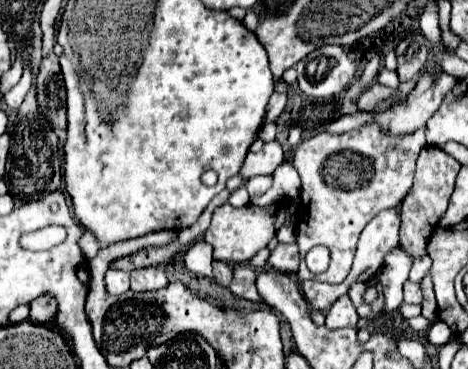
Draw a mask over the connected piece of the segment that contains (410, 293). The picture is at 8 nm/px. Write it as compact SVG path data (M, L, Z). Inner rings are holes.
M406 281L404 283L404 303L420 303L422 301L422 291L418 283Z

